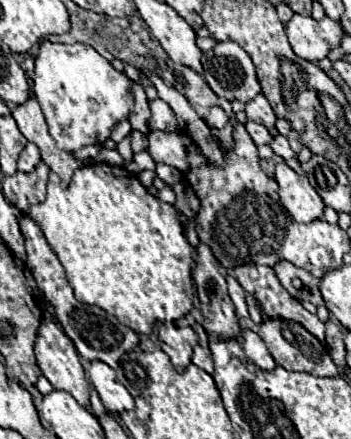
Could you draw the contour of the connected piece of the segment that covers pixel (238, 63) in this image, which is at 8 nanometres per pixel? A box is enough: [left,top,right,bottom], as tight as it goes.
[201,40,261,102]

